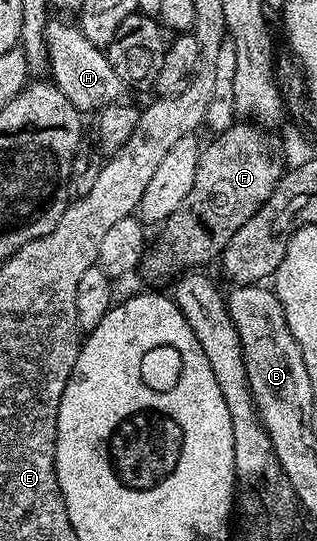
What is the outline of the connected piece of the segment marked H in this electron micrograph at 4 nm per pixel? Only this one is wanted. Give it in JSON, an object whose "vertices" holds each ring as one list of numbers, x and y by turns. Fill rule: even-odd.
{"vertices":[[49,18,45,22,45,45,49,50,47,68,50,73,53,71,52,83,57,85,67,102,71,102,71,106,75,106,82,114,118,103,122,99,123,85,119,74,111,70,108,55,91,42,87,42,76,23,68,24,65,21,68,19,59,19,63,20]]}

